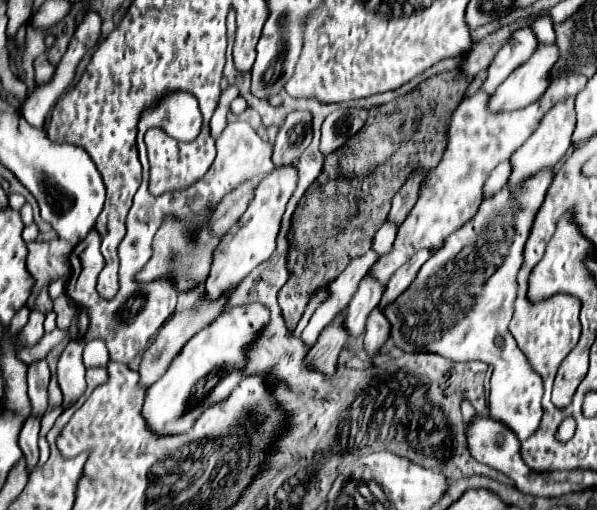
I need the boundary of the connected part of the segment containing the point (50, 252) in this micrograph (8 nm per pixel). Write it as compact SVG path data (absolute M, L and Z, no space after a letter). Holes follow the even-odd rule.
M53 239L53 241L33 241L27 247L29 247L27 269L35 277L35 291L29 299L29 307L31 307L35 295L41 287L47 287L57 277L70 274L69 257L73 251L73 245L63 239ZM39 279L43 279L43 281L39 281Z

